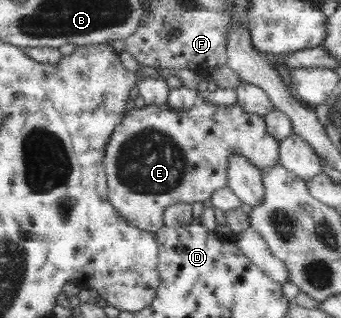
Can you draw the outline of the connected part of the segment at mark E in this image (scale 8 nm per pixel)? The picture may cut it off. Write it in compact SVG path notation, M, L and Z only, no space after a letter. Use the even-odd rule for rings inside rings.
M201 100L186 110L176 110L168 102L164 105L145 104L141 108L133 107L127 111L107 148L105 167L109 199L129 224L156 233L164 227L166 210L170 207L180 203L211 201L220 189L228 188L233 156L241 156L250 161L264 175L264 172L280 164L280 151L281 141L268 132L265 117L246 111L237 103L224 106Z

